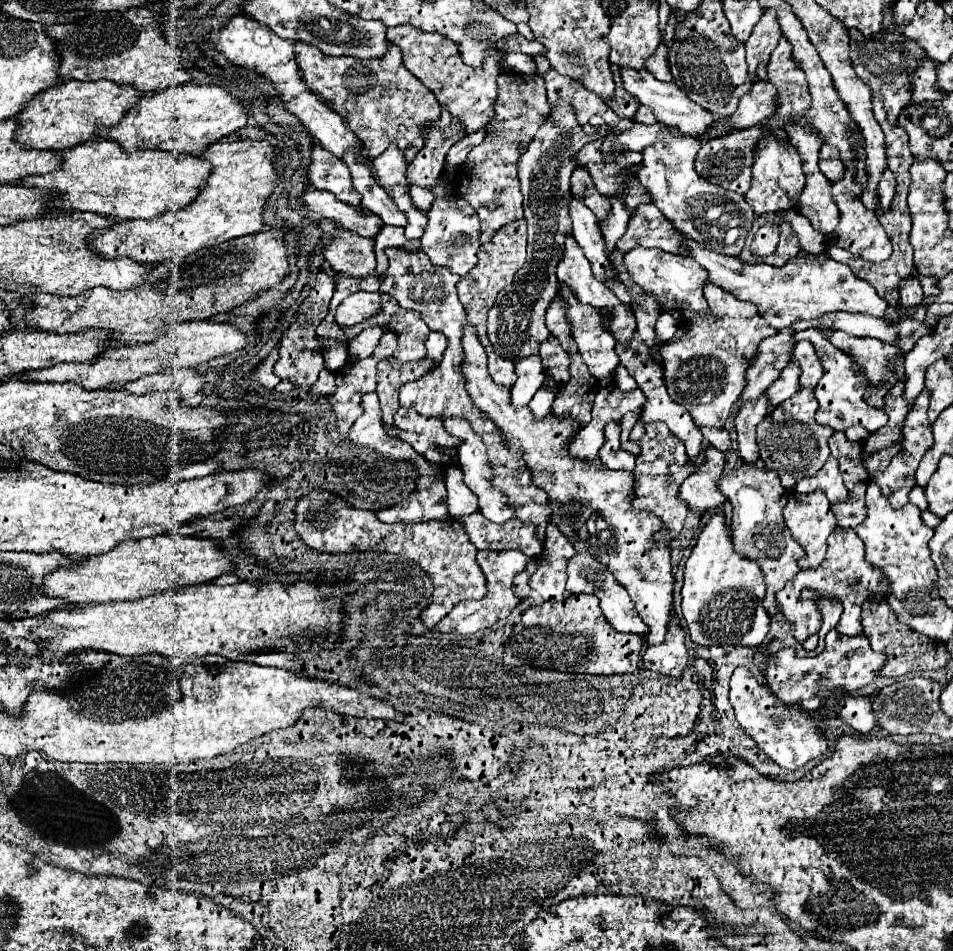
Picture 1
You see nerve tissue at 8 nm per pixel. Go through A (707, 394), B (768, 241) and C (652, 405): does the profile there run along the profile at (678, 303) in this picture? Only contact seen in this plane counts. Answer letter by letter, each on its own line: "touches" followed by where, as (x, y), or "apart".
A: touches (707, 304)
B: apart
C: touches (654, 299)

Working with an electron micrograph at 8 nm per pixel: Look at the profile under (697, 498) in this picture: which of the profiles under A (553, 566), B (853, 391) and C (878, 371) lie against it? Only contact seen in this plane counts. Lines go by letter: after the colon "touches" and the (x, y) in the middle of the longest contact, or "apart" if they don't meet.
A: apart
B: apart
C: apart

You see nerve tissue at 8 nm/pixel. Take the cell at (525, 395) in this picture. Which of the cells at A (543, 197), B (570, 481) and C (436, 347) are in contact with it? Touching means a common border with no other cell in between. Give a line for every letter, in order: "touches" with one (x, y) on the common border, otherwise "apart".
A: touches (525, 356)
B: touches (513, 402)
C: apart

